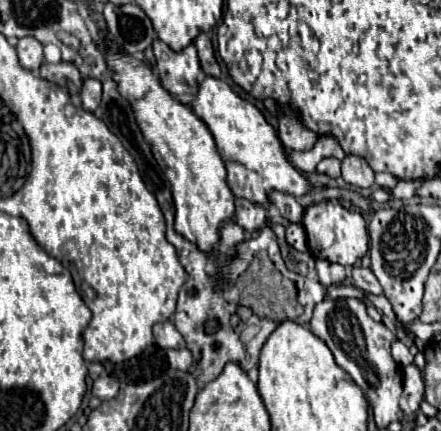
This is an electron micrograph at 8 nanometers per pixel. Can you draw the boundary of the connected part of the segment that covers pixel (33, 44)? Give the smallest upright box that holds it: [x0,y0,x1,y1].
[17,37,43,73]

